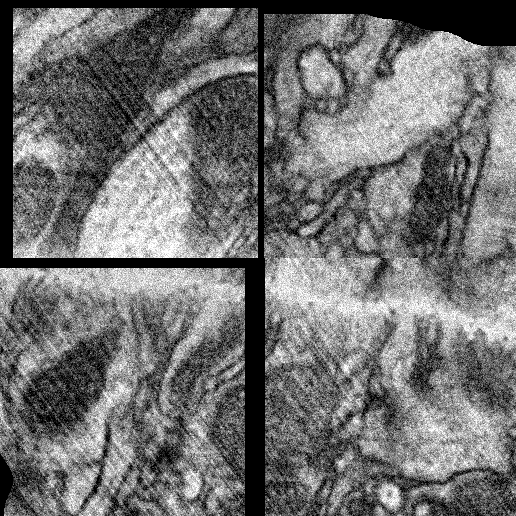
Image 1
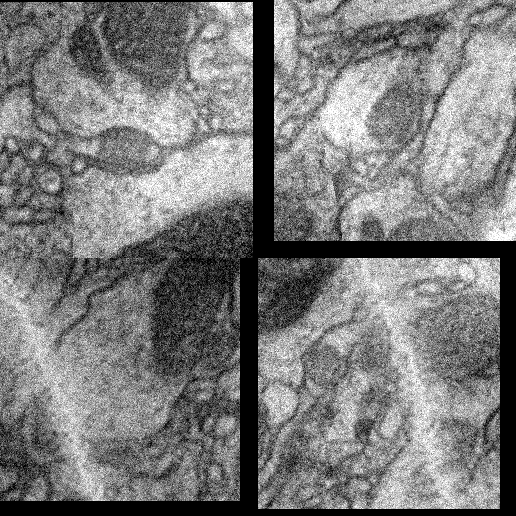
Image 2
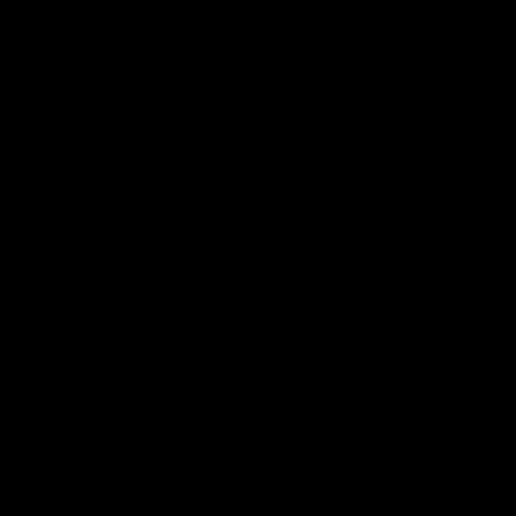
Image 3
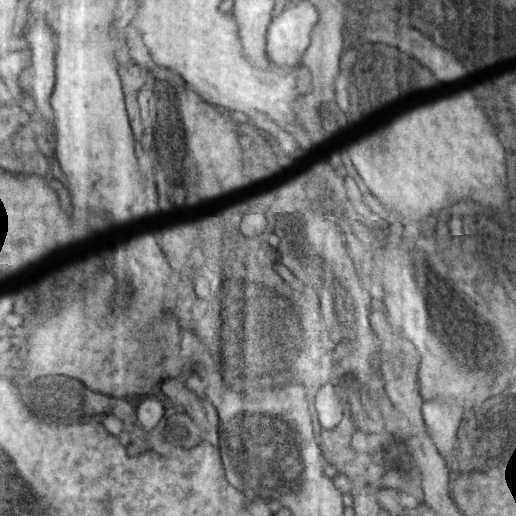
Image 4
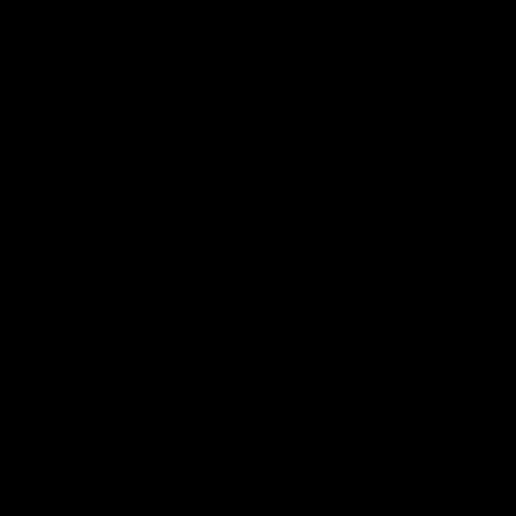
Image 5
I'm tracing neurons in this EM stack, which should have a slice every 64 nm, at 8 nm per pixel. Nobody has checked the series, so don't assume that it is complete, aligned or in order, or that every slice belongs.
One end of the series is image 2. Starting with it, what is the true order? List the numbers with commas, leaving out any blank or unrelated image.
2, 4, 1

